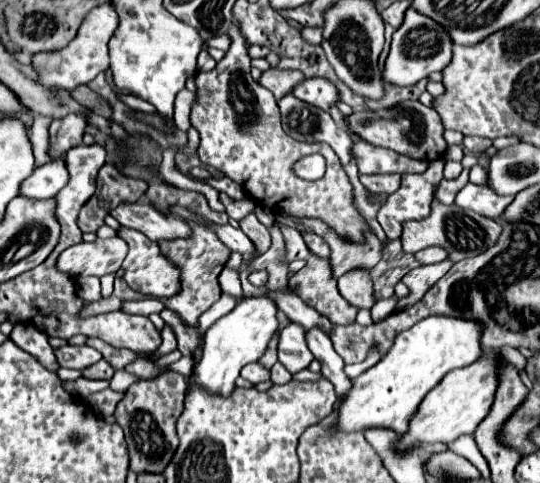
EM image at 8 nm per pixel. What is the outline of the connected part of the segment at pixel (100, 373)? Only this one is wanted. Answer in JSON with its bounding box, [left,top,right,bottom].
[81,359,115,381]

